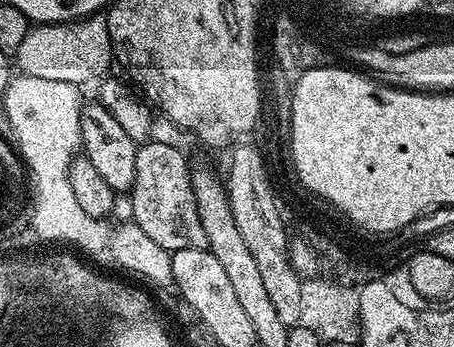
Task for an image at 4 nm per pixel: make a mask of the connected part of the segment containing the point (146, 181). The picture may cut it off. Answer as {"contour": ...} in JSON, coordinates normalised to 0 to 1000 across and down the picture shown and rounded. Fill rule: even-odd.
{"contour":[[[317,406],[302,429],[302,507],[284,550],[291,617],[286,625],[295,643],[306,648],[313,669],[339,700],[374,726],[456,706],[452,657],[443,657],[425,565],[425,490],[423,481],[412,481],[412,450],[401,432],[372,427],[372,415]]]}

